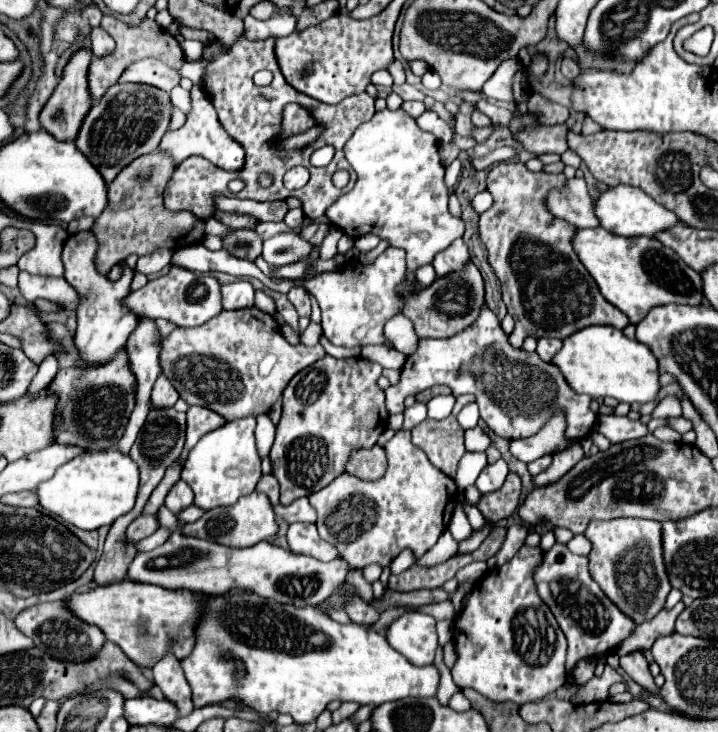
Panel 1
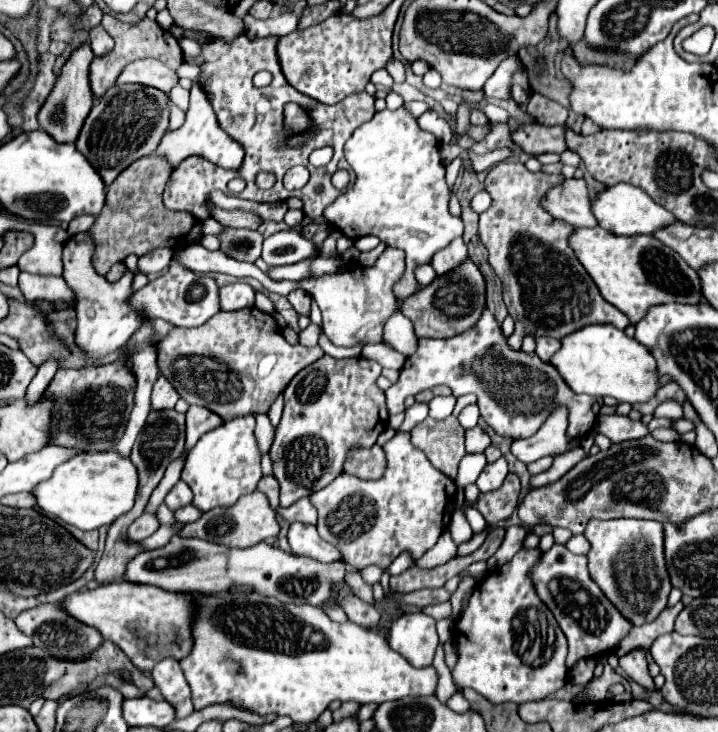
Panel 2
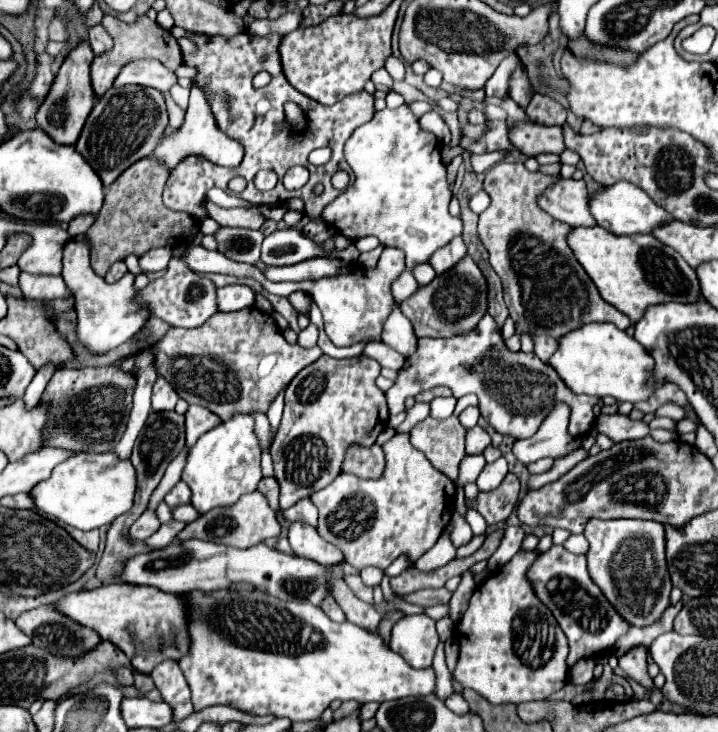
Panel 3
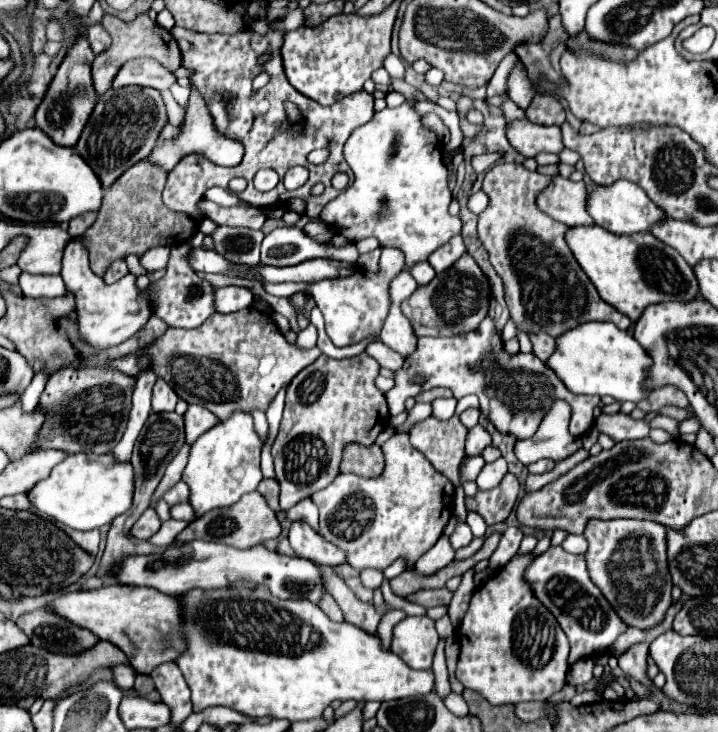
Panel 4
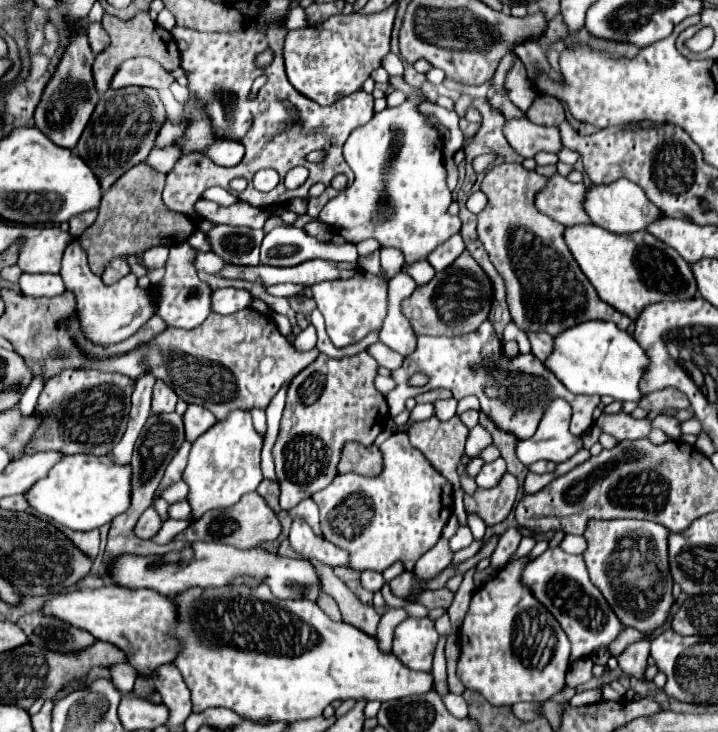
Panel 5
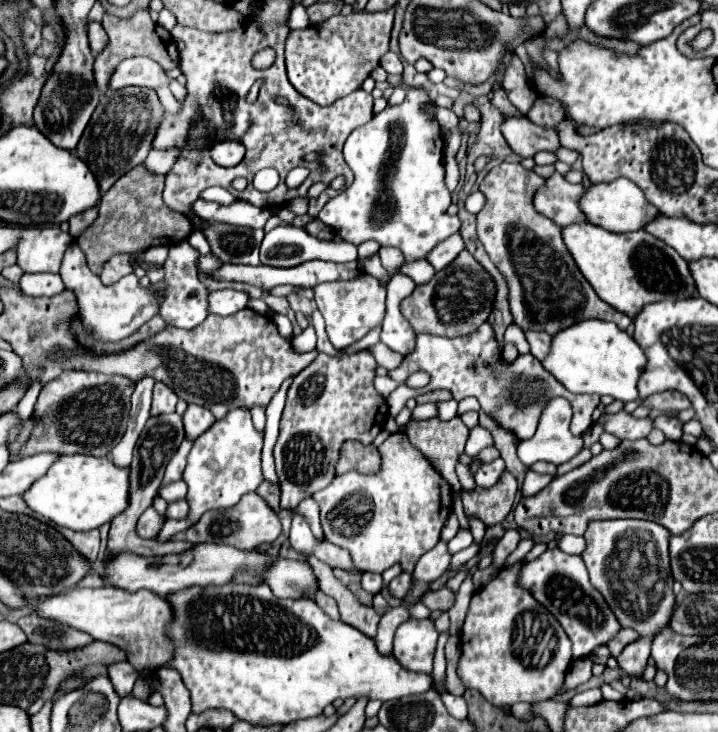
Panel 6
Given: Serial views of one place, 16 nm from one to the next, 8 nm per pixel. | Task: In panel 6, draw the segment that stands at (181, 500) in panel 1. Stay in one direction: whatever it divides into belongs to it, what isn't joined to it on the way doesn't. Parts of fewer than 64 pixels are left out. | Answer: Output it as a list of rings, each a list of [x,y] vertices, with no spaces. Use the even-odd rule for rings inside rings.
[[[178,480],[178,482],[172,482],[168,486],[164,486],[160,490],[160,496],[166,500],[166,502],[178,502],[178,500],[184,500],[188,494],[188,488],[184,484],[184,480]]]

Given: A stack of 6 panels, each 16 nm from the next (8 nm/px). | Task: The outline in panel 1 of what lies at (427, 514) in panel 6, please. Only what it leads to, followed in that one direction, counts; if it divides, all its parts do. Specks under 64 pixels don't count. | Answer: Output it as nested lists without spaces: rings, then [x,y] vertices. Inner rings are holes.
[[[410,430],[396,432],[384,450],[388,470],[380,480],[364,482],[352,474],[340,474],[330,486],[308,498],[316,508],[318,534],[334,544],[352,568],[364,568],[372,562],[386,566],[404,548],[422,556],[448,528],[456,508],[458,488],[454,478],[444,476],[444,472],[412,444]]]

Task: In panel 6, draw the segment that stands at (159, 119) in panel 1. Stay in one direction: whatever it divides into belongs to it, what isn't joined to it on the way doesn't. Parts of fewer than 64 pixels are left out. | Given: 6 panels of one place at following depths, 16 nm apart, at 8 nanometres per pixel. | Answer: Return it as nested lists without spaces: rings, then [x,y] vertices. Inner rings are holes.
[[[128,86],[122,90],[108,90],[104,98],[100,96],[100,104],[96,106],[88,128],[76,146],[76,156],[80,156],[80,160],[92,168],[102,192],[124,176],[128,168],[134,168],[146,160],[162,118],[164,106],[152,88]]]

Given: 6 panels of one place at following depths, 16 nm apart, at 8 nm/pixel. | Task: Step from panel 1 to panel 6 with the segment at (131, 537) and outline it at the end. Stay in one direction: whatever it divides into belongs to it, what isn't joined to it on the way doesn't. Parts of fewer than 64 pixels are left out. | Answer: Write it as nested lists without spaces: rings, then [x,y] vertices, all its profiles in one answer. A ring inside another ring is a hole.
[[[150,506],[138,520],[136,524],[136,534],[140,538],[154,538],[162,528],[162,516]]]

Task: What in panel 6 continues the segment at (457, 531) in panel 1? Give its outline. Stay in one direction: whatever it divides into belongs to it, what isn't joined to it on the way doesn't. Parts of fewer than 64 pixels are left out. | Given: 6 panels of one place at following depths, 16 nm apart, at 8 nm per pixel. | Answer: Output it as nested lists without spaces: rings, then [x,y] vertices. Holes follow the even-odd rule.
[[[460,528],[458,530],[458,534],[448,542],[448,548],[450,548],[450,552],[452,554],[456,554],[458,550],[462,550],[462,548],[468,548],[470,544],[472,544],[472,534],[470,534],[470,530],[468,528]]]

